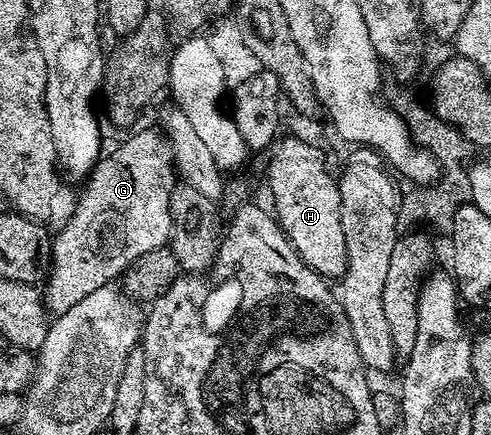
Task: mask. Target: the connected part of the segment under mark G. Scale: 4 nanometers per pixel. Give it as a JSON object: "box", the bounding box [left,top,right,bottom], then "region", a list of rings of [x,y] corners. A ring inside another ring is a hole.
{"box":[43,129,179,314],"region":[[[140,129],[130,132],[122,145],[115,146],[110,153],[108,150],[97,162],[84,182],[86,193],[78,199],[65,226],[53,237],[53,260],[43,281],[43,300],[50,314],[71,311],[71,307],[75,307],[79,299],[87,299],[91,291],[116,282],[139,255],[147,255],[147,251],[163,249],[170,244],[173,231],[171,195],[179,181],[172,147],[164,132]]]}

